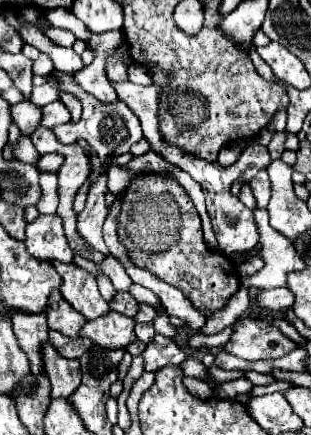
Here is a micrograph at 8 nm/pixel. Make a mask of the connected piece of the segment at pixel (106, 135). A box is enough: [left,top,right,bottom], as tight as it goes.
[52,70,144,162]

